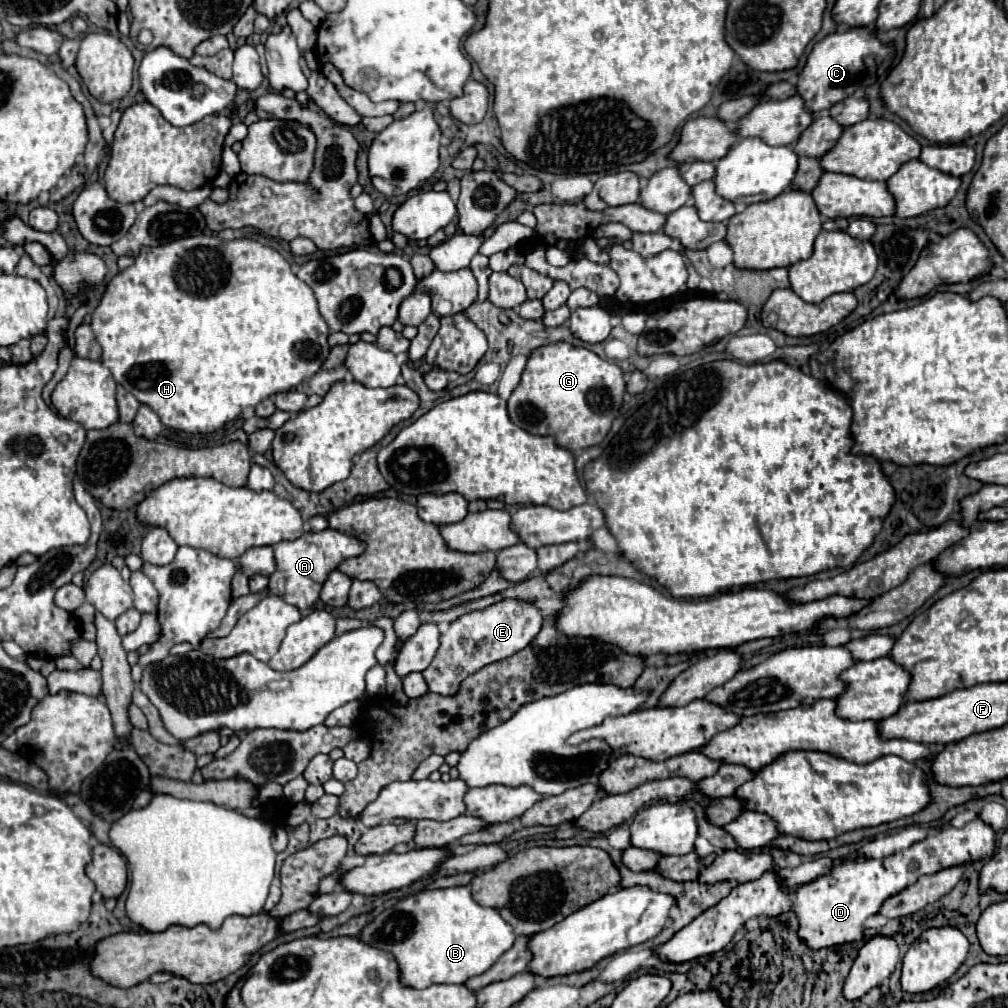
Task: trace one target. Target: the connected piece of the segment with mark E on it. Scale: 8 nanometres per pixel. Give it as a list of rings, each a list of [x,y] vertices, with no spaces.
[[[500,600],[484,610],[476,610],[460,616],[450,624],[450,628],[440,636],[440,648],[432,664],[422,672],[430,692],[436,694],[456,694],[460,684],[480,668],[510,658],[512,654],[524,650],[532,638],[542,628],[542,612],[526,600]]]

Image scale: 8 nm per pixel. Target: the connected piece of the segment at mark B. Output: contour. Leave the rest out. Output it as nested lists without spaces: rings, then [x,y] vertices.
[[[456,886],[424,890],[400,900],[376,916],[360,938],[378,950],[394,954],[402,982],[420,990],[432,984],[464,984],[468,978],[488,972],[512,948],[516,936],[496,908],[484,908],[472,898],[470,886]]]

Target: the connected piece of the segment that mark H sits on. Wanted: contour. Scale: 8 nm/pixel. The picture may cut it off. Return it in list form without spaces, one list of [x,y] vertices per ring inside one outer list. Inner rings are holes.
[[[190,236],[158,248],[142,248],[136,262],[130,268],[116,274],[108,284],[98,308],[92,312],[92,330],[96,334],[98,344],[102,346],[102,364],[112,372],[114,380],[122,384],[130,394],[134,394],[138,402],[148,404],[154,412],[158,412],[164,426],[192,434],[214,432],[222,428],[226,422],[234,420],[246,406],[256,406],[258,402],[278,392],[294,390],[296,386],[300,386],[300,382],[312,378],[316,372],[322,370],[332,350],[332,346],[328,344],[330,328],[318,312],[318,304],[312,288],[308,288],[308,284],[304,284],[290,270],[290,264],[282,254],[252,238],[238,238],[226,242],[218,236]]]

